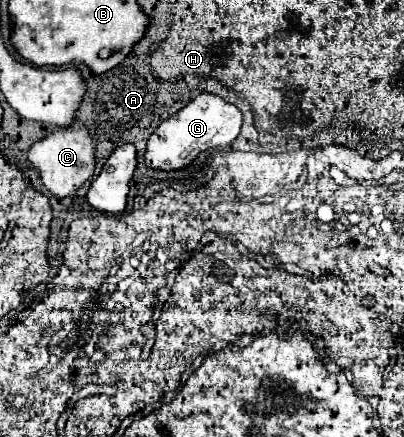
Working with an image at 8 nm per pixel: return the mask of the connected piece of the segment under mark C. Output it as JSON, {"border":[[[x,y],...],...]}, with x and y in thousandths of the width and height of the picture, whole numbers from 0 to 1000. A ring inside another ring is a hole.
{"border":[[[178,284],[168,293],[144,293],[104,320],[84,325],[69,343],[69,371],[99,394],[99,412],[114,435],[139,453],[163,453],[188,439],[233,398],[233,330],[213,293]]]}

